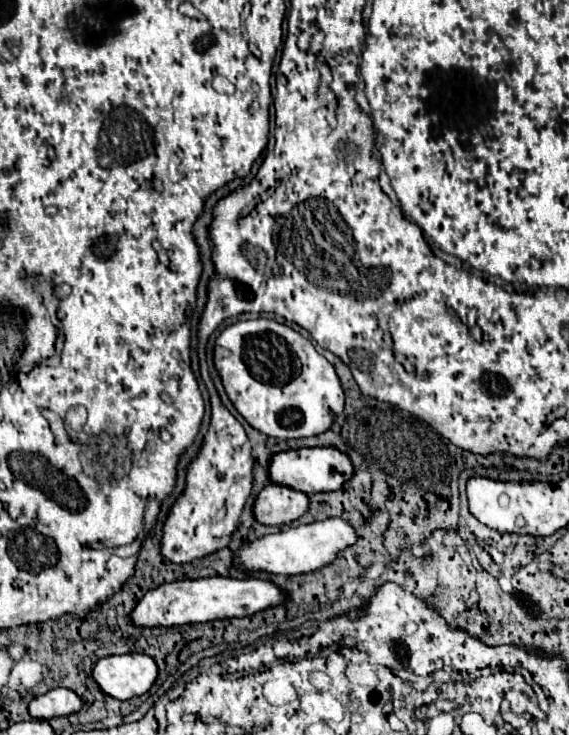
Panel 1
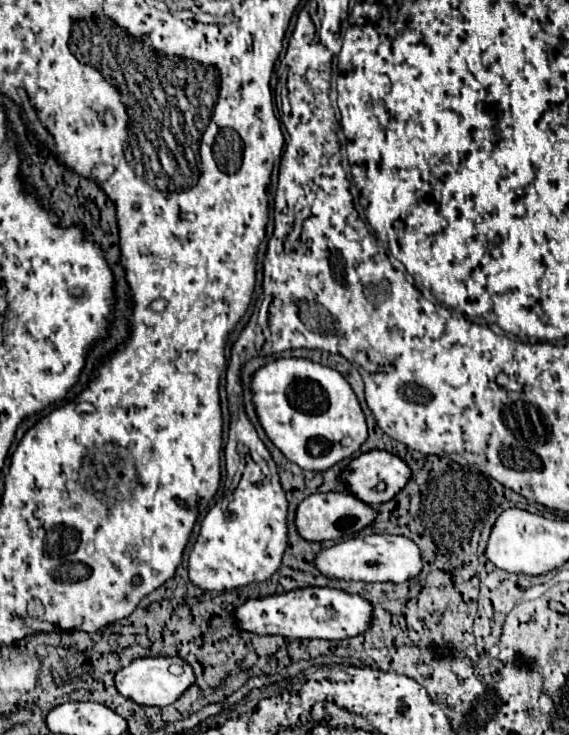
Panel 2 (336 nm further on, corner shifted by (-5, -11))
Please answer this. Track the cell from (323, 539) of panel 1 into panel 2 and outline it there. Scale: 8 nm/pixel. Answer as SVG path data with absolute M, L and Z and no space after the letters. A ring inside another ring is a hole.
M370 534L364 538L350 538L344 542L334 544L332 548L324 548L316 556L316 568L328 576L328 578L340 578L340 580L362 580L362 582L392 582L402 584L406 580L412 580L422 570L422 556L418 546L406 538L406 536L388 536L388 534Z

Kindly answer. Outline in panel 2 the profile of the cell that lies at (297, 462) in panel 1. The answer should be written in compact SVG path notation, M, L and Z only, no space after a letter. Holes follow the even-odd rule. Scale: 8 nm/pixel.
M370 450L348 464L342 480L362 502L376 506L392 500L406 486L410 476L410 466L400 456L386 450ZM378 482L386 484L382 492L376 492Z

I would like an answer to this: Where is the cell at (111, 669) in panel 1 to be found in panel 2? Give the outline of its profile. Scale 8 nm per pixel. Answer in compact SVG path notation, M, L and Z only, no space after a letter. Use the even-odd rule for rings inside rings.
M156 656L156 658L136 658L130 666L122 668L116 674L116 688L122 696L134 700L140 706L168 706L172 702L176 702L192 684L196 682L194 670L188 662L180 660L180 658L170 658L170 656ZM172 664L180 664L184 666L184 672L180 676L172 674L168 668Z

